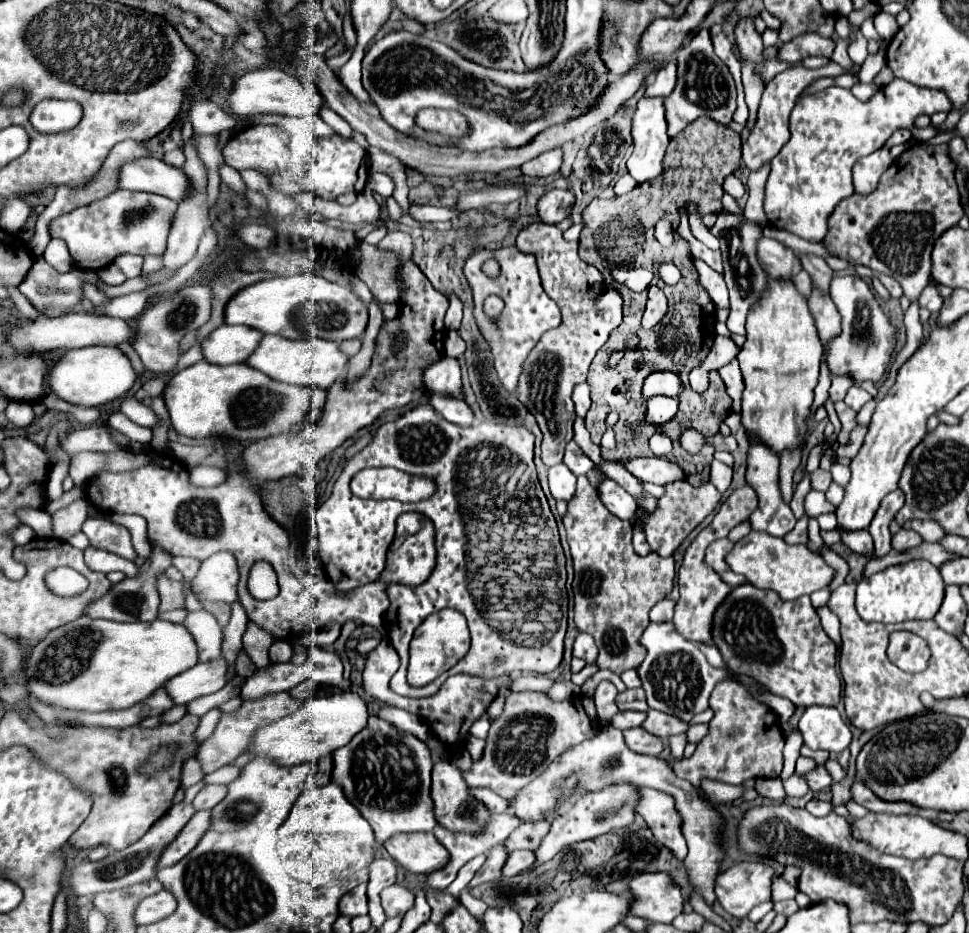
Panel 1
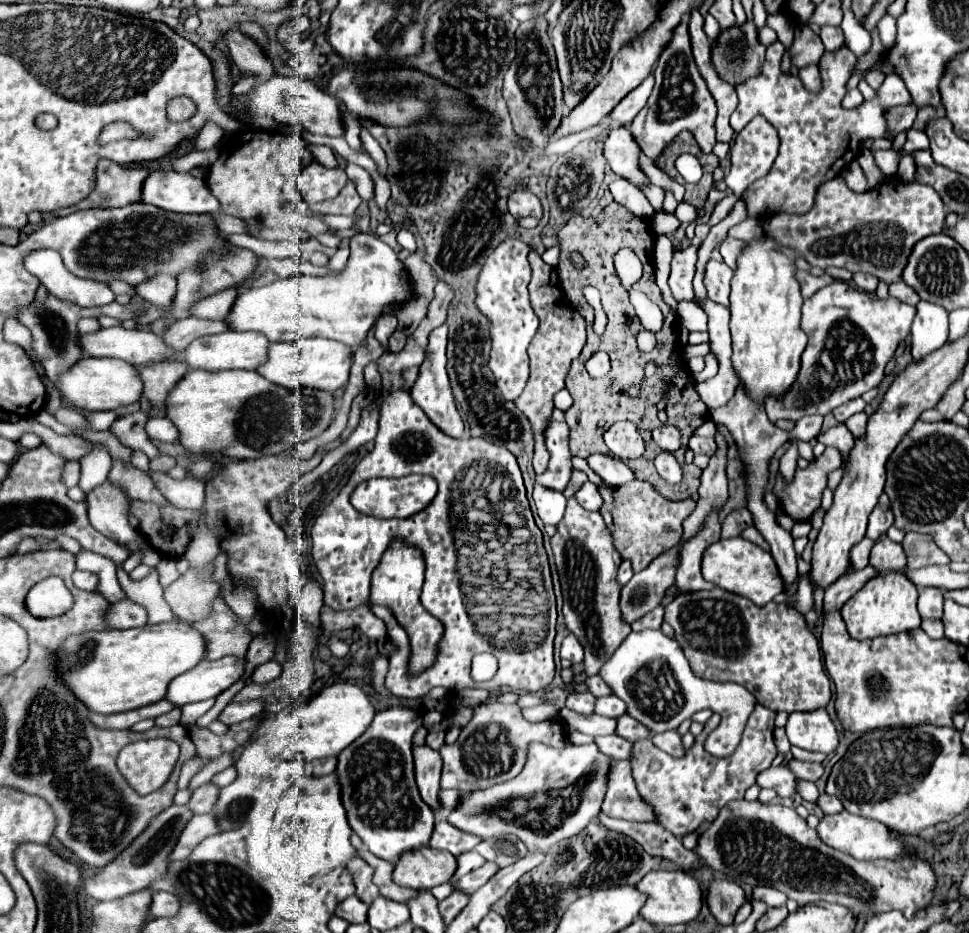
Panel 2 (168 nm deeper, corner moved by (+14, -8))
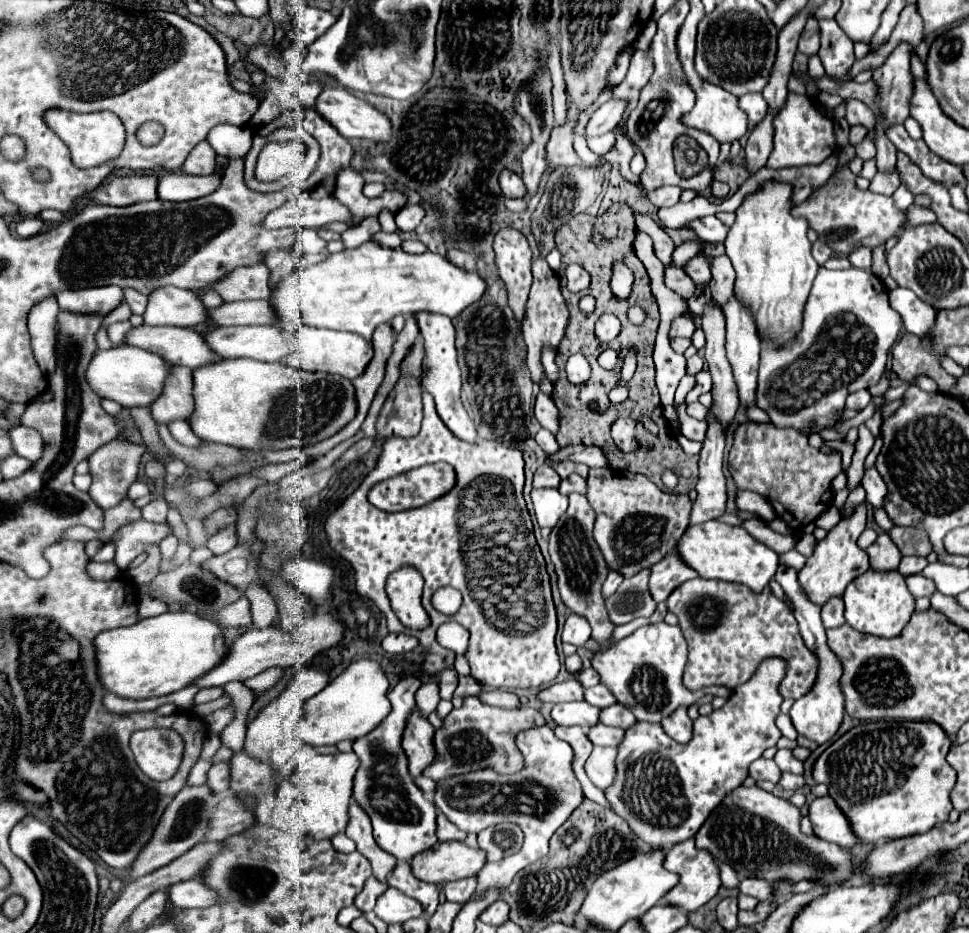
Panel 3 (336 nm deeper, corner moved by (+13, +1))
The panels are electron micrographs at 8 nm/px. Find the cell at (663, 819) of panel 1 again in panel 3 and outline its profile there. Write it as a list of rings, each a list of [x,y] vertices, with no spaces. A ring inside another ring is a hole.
[[[597,746],[593,750],[593,754],[589,756],[589,760],[585,762],[585,772],[587,772],[589,780],[597,788],[601,788],[603,792],[615,780],[615,774],[617,774],[615,758],[617,758],[617,748],[601,748],[601,746]]]

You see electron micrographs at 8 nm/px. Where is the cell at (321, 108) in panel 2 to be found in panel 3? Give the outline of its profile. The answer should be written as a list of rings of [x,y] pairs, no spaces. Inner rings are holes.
[[[327,88],[317,96],[315,112],[327,120],[341,136],[353,140],[353,138],[365,138],[365,140],[375,140],[375,142],[385,142],[389,140],[389,118],[381,114],[377,108],[373,108],[367,100],[351,94],[347,88]]]

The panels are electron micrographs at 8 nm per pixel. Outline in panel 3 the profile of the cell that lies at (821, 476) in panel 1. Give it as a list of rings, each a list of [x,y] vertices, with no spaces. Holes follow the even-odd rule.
[[[747,422],[735,430],[735,442],[729,452],[729,470],[739,490],[751,490],[765,496],[777,516],[797,530],[815,522],[831,506],[831,480],[843,472],[841,452],[821,452],[807,444],[807,436],[793,428]]]

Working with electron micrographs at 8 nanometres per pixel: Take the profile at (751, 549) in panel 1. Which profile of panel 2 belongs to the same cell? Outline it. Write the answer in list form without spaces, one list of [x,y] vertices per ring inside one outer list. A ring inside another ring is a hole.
[[[740,535],[730,539],[720,539],[706,547],[702,555],[702,575],[706,581],[714,583],[716,587],[742,595],[760,607],[770,603],[778,593],[784,591],[784,583],[780,579],[772,555]]]

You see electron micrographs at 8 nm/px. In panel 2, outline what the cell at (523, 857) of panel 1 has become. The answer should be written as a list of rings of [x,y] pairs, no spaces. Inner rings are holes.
[[[484,863],[480,869],[470,871],[470,873],[464,875],[462,879],[458,879],[458,881],[452,885],[452,889],[462,891],[462,893],[466,893],[466,895],[472,895],[472,893],[474,893],[476,889],[480,889],[496,871],[498,871],[498,867],[496,867],[494,863]]]

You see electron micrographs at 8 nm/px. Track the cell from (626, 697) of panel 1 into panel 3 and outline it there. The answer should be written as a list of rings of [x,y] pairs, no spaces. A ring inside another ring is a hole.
[[[597,684],[593,688],[585,690],[585,700],[597,708],[607,708],[611,704],[617,702],[617,698],[613,696],[613,692],[609,692],[609,688],[605,688],[603,684]]]

